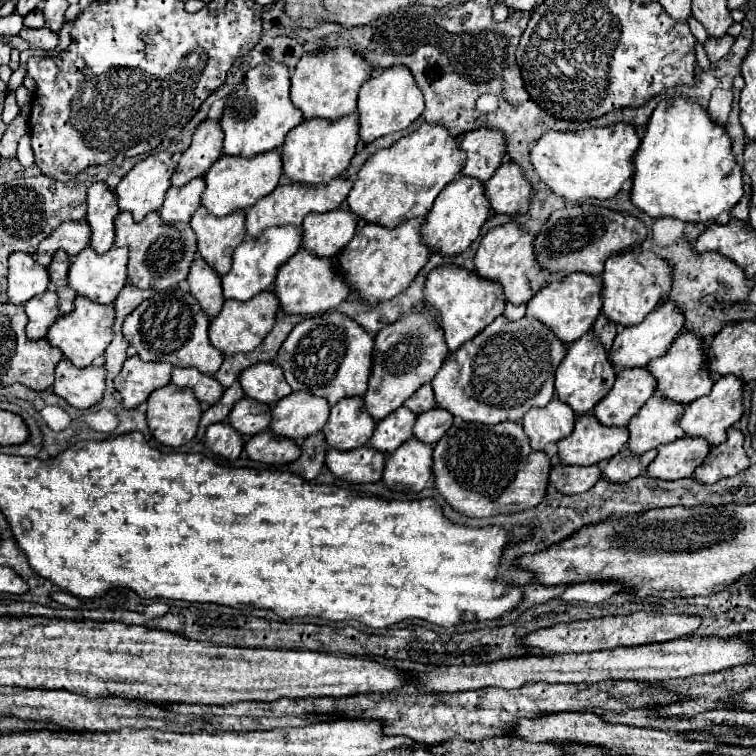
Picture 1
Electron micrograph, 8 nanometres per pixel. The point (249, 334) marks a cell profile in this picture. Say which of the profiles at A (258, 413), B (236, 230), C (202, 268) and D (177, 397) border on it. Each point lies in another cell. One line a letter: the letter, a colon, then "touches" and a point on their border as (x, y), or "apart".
A: apart
B: apart
C: touches (220, 310)
D: apart

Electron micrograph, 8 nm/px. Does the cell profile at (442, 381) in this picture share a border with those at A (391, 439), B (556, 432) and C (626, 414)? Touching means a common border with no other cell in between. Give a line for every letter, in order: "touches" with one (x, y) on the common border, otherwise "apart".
A: apart
B: touches (536, 406)
C: apart

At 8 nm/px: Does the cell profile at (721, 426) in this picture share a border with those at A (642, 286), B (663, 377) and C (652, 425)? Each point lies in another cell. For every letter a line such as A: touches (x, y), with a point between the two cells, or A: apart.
A: apart
B: touches (702, 395)
C: touches (680, 421)

